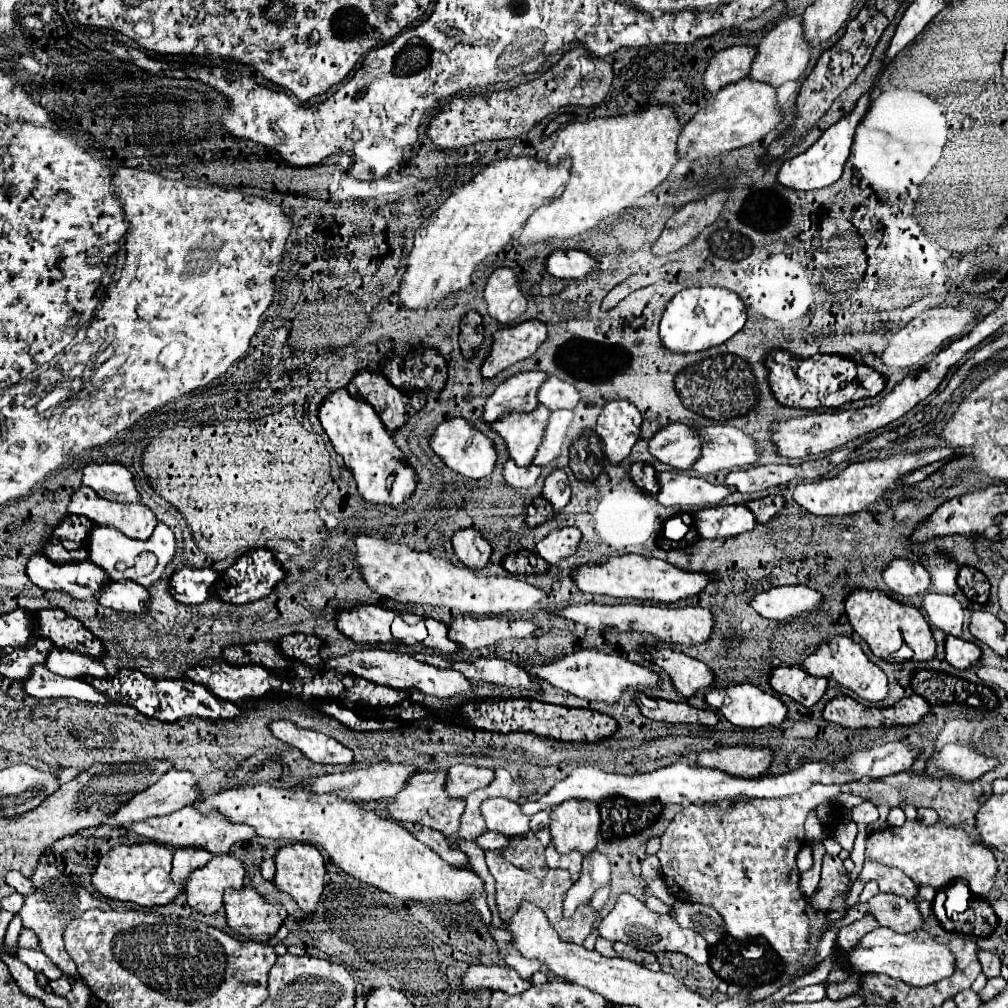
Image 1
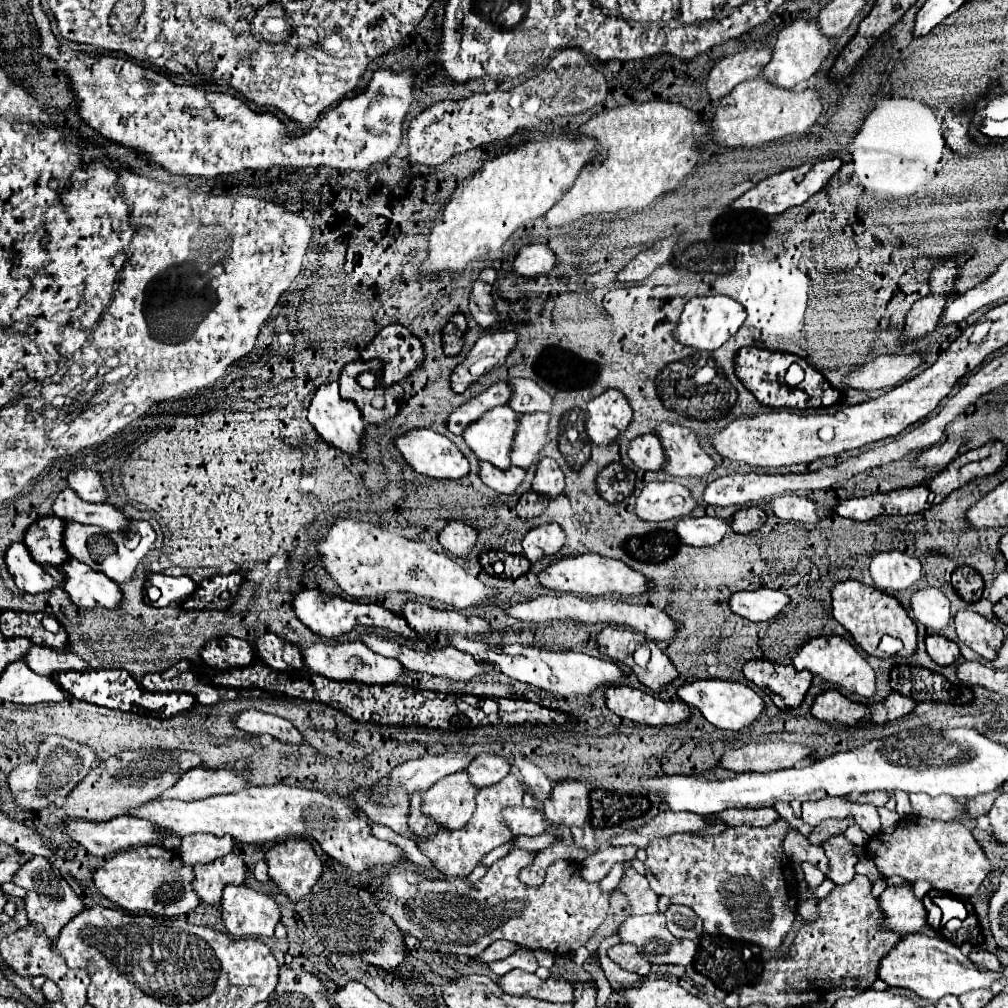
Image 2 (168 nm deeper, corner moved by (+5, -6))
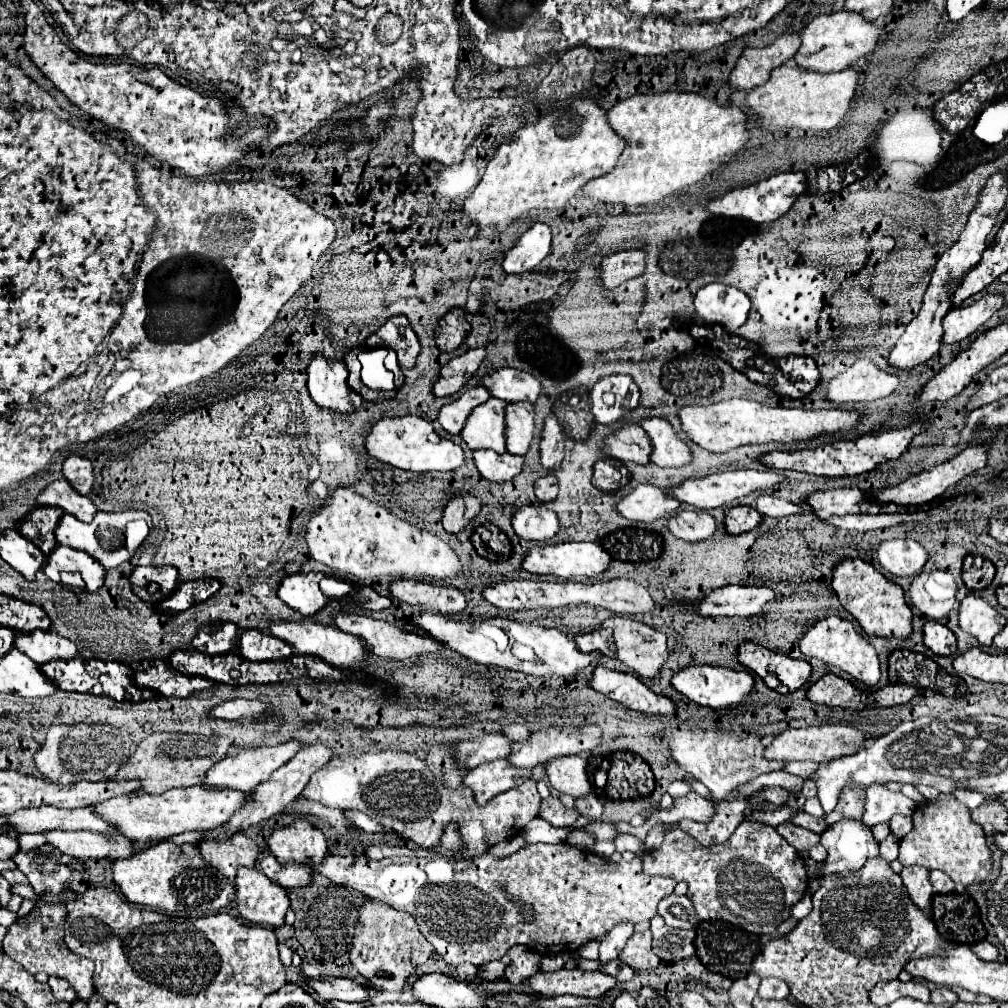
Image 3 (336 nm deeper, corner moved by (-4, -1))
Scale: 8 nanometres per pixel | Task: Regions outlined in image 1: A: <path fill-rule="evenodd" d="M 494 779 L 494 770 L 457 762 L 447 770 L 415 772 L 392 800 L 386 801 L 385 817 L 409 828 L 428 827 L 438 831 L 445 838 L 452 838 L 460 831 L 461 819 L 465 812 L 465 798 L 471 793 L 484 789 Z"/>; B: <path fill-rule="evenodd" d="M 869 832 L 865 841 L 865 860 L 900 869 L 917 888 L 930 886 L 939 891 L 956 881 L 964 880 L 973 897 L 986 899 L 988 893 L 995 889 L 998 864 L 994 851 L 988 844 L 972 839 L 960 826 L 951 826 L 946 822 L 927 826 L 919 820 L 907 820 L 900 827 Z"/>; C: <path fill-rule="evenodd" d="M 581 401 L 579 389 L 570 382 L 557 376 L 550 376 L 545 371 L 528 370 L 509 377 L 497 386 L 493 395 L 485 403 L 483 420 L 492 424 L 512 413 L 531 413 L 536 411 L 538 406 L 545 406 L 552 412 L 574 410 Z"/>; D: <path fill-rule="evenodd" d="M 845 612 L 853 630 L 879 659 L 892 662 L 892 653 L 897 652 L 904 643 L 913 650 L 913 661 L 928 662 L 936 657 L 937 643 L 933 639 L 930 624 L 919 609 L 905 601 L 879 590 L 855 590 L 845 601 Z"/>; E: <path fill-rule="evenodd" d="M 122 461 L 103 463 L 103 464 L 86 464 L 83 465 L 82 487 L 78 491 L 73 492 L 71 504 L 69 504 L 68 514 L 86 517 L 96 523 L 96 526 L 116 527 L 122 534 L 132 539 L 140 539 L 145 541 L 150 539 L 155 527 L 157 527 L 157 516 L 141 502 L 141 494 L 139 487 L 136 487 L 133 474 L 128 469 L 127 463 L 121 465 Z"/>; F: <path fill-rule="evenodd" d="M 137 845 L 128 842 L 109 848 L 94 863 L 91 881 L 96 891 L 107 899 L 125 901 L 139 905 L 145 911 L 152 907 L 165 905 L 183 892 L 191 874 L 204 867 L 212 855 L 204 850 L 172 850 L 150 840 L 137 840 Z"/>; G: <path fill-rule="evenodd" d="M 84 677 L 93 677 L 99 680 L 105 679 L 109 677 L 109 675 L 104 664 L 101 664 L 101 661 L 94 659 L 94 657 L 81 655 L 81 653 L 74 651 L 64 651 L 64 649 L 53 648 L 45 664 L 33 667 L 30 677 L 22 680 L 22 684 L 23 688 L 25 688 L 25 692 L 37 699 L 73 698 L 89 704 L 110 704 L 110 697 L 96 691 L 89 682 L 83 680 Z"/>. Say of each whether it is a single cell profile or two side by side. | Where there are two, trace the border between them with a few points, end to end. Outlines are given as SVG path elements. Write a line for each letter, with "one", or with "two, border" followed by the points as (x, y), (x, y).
A: two, border (446, 770), (443, 790), (450, 797), (464, 798)
B: one
C: two, border (549, 375), (536, 392), (540, 405)
D: one
E: two, border (82, 486), (90, 486), (98, 494), (109, 500), (139, 502)
F: two, border (173, 854), (169, 875), (175, 883), (178, 883), (183, 888)
G: two, border (45, 664), (54, 673), (69, 678), (82, 679)

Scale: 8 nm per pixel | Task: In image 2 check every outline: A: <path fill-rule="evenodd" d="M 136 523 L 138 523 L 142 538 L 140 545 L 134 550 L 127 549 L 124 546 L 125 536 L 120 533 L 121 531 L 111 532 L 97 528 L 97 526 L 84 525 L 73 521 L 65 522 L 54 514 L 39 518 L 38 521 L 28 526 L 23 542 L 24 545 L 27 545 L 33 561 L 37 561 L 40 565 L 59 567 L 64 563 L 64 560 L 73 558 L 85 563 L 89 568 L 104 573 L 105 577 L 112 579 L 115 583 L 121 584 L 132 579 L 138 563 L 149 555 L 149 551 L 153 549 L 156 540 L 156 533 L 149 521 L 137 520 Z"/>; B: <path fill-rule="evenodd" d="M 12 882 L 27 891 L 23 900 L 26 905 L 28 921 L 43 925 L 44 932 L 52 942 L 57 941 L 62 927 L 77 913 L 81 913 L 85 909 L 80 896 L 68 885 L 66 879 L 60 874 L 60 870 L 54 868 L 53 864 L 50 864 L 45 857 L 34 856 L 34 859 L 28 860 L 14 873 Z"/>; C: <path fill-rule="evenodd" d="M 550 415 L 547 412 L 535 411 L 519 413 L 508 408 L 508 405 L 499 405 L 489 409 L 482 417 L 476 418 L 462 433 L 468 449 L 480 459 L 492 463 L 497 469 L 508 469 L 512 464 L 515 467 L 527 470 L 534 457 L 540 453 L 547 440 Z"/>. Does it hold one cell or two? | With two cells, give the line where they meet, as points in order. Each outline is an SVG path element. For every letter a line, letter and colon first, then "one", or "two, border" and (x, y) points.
A: two, border (66, 522), (63, 527), (60, 543), (69, 557)
B: one
C: two, border (519, 414), (516, 417), (516, 426), (512, 433), (512, 442), (508, 452), (511, 463)

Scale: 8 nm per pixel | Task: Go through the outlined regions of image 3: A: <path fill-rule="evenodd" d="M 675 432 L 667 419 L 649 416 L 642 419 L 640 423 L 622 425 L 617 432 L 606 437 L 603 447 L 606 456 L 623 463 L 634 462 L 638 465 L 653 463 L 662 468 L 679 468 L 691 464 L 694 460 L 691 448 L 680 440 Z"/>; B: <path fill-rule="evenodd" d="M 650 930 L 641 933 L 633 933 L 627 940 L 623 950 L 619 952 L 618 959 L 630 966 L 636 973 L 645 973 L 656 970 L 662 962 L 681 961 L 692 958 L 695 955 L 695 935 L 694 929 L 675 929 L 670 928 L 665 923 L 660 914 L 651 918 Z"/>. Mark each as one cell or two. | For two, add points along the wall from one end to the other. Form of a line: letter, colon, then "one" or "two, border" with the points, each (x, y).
A: two, border (640, 423), (651, 445), (649, 453), (650, 462)
B: two, border (650, 930), (651, 949), (660, 960)

